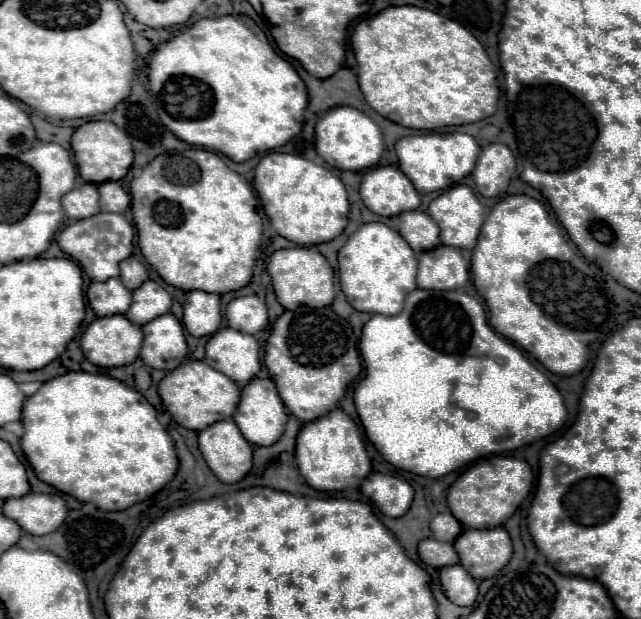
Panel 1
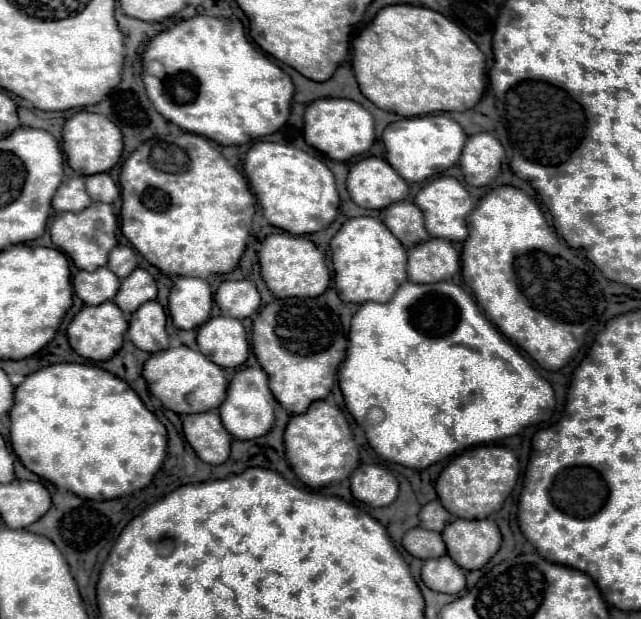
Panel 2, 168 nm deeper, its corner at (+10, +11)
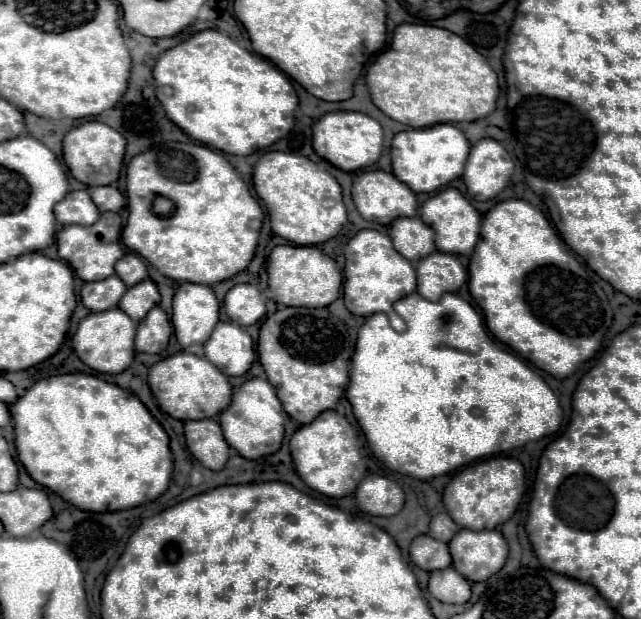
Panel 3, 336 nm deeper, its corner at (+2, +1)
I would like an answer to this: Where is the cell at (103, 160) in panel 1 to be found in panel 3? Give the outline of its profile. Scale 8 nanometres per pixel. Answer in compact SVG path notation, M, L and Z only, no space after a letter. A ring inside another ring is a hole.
M84 122L70 132L66 132L62 140L62 152L64 152L64 162L70 170L70 174L80 180L86 186L106 186L118 180L122 160L124 160L124 148L126 148L126 138L110 128L104 122Z

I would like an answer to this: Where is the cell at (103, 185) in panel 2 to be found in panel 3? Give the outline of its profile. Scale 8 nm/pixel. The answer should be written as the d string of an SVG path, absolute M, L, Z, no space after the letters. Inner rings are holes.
M98 186L98 188L90 188L88 192L100 212L106 212L106 210L120 212L124 208L124 196L114 186Z

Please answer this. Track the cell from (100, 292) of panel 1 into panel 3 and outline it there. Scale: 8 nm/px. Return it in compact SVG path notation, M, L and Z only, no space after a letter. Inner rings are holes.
M108 276L98 282L84 282L80 290L80 300L90 312L102 312L118 306L120 298L124 296L124 282L116 276Z

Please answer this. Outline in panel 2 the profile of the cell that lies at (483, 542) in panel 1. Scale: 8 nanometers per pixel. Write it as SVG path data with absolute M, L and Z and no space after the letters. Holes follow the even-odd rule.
M454 520L442 532L448 556L464 570L482 568L500 548L502 536L494 520Z

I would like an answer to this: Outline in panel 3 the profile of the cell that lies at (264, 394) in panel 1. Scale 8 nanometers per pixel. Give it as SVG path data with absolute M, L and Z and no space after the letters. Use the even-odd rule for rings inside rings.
M250 378L240 388L236 388L230 406L220 412L218 420L224 440L246 460L258 460L262 456L274 454L284 438L284 408L276 396L274 386L264 378Z

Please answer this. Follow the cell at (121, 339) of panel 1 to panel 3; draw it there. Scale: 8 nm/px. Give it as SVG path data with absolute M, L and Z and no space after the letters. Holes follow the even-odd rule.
M120 308L104 310L104 314L92 314L90 312L84 320L80 320L78 330L72 338L72 346L78 354L78 358L86 366L90 366L92 370L102 372L102 374L120 374L134 360L134 354L136 354L134 334L136 334L136 324Z

